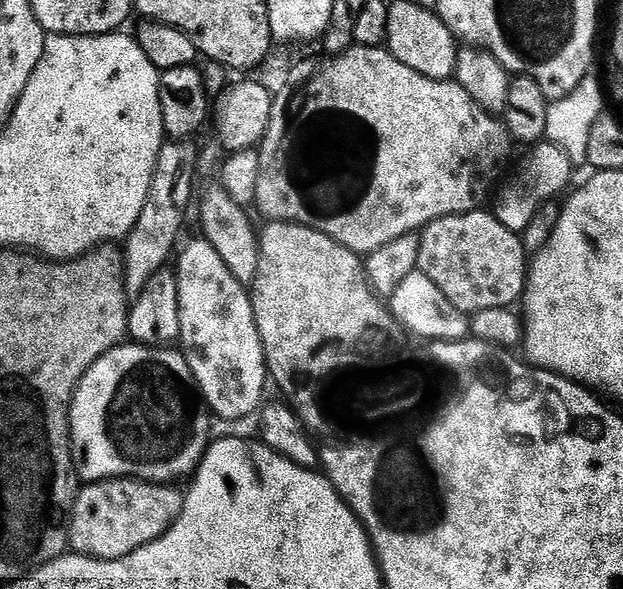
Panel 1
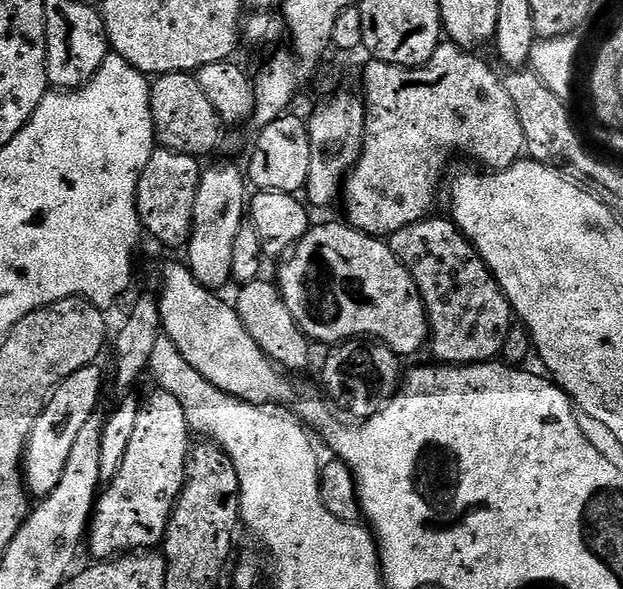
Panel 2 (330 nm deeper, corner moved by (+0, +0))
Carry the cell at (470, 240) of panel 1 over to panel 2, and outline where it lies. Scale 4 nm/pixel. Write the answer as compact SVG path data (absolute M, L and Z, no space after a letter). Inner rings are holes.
M451 219L419 220L390 237L392 252L400 260L400 265L410 270L410 278L420 291L420 297L428 311L430 329L430 352L437 365L455 366L458 364L486 364L501 355L503 343L514 323L514 313L506 294L486 266L486 262L476 253L476 247L464 237L464 233Z

